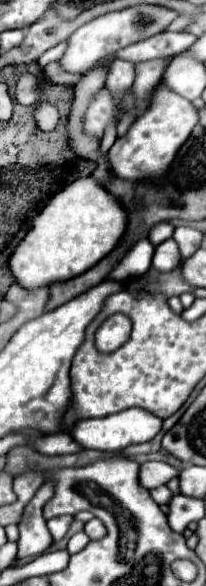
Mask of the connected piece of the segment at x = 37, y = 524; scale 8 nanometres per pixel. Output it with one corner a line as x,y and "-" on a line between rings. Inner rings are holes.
43,484
34,498
26,504
22,520
18,522
20,538
18,538
18,558
42,554
52,546
52,534
46,528
46,520
42,515
42,506
54,495
54,484

